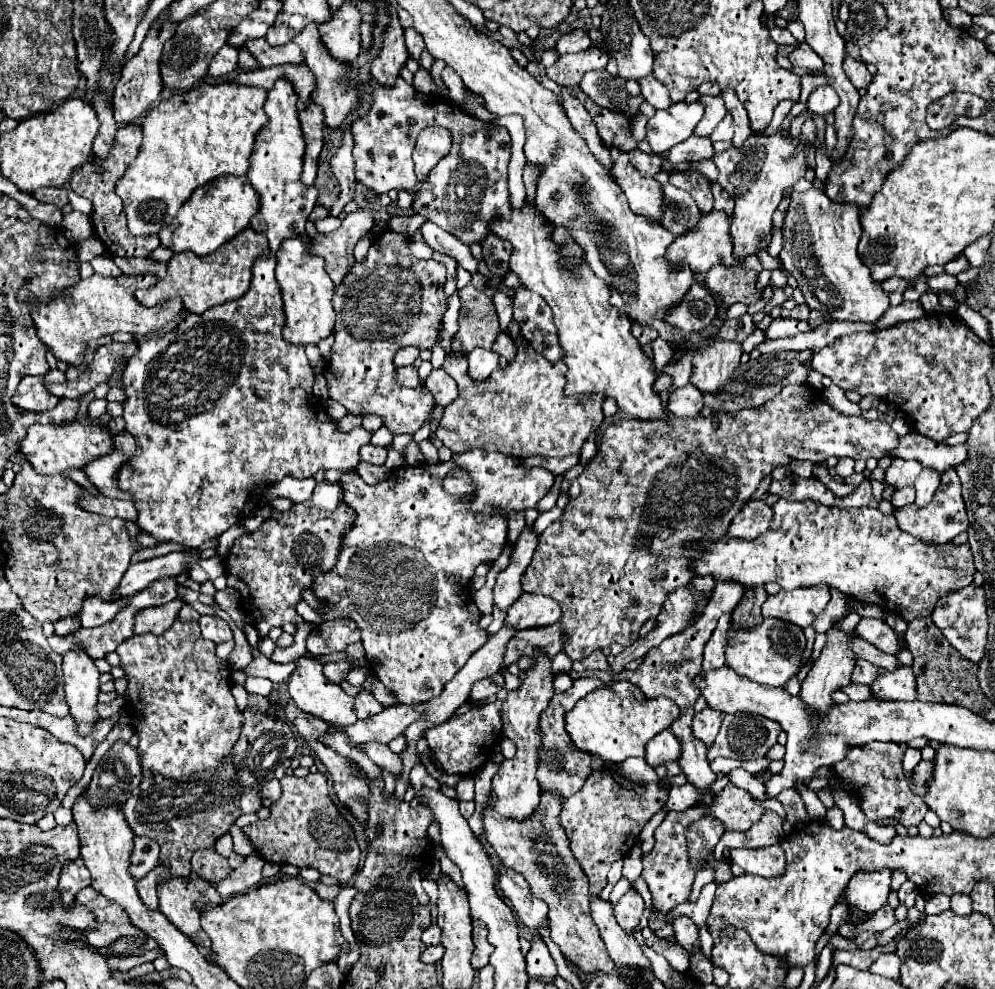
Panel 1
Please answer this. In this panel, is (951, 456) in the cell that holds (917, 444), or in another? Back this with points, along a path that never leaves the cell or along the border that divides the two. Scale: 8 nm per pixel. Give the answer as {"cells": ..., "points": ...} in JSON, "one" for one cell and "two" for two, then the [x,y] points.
{"cells":"one","points":[[932,455]]}

